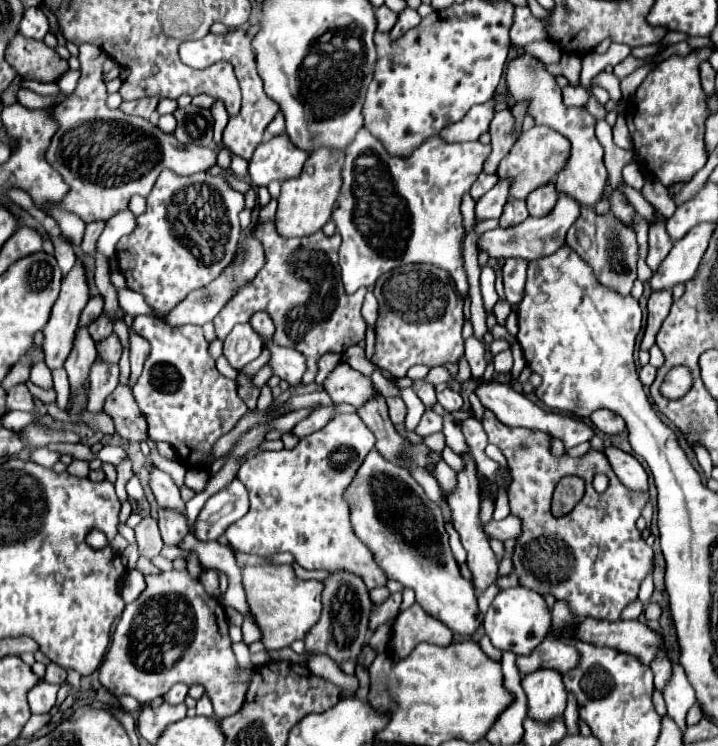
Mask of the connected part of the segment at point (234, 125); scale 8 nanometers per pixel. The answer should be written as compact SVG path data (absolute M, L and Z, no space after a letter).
M245 28L239 30L231 30L227 34L207 34L201 40L187 40L179 46L179 58L183 64L191 66L195 69L203 69L215 62L227 60L233 64L235 68L235 76L241 84L241 94L243 94L243 106L241 112L235 118L229 118L229 124L223 132L223 144L239 158L243 160L251 160L253 150L261 144L263 140L263 132L269 126L269 122L275 118L275 114L279 112L279 104L271 98L267 98L267 94L263 92L263 82L257 74L255 68L255 56L253 56L253 46L251 46L251 36L247 34Z

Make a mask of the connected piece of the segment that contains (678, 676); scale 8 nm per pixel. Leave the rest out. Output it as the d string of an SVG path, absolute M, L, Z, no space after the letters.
M673 666L673 678L667 684L665 692L665 702L667 702L667 712L675 720L675 724L683 730L687 730L685 716L689 710L689 704L695 704L695 690L691 690L691 684L687 682L685 670L681 666Z

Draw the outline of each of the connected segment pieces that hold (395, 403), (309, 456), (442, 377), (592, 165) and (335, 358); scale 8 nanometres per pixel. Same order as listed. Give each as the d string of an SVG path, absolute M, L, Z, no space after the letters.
M387 398L387 406L389 406L389 418L393 424L401 424L407 416L407 406L401 398Z
M339 414L323 430L317 430L315 434L301 438L293 450L283 448L279 452L265 450L255 454L239 468L237 474L237 478L245 484L249 494L249 512L225 530L227 542L231 542L231 546L235 546L241 552L251 552L257 556L269 556L273 552L289 552L307 570L355 572L365 580L369 590L385 586L387 576L377 566L371 550L367 550L367 546L363 546L363 542L351 530L349 506L345 500L345 490L351 484L351 478L355 478L359 466L363 464L363 458L373 446L375 436L357 414Z
M433 367L430 369L427 375L427 383L437 386L441 383L449 382L451 375L445 367Z
M523 54L509 62L507 66L507 90L511 96L521 102L529 100L529 114L535 118L535 124L551 126L561 132L571 142L571 156L563 172L557 174L555 186L559 194L569 194L577 202L587 208L593 208L597 202L603 200L607 170L603 164L603 146L595 138L595 118L585 108L567 108L561 100L561 88L557 86L553 74L545 70L545 64L539 62L535 56Z
M327 353L323 355L317 362L318 371L315 377L315 382L321 385L329 373L335 368L335 366L341 362L342 354Z

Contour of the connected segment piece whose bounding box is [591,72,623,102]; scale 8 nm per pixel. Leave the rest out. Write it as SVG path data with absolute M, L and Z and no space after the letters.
M599 72L593 80L591 86L601 86L609 93L611 100L615 102L623 101L622 92L620 89L620 80L615 74L607 74L607 72Z

